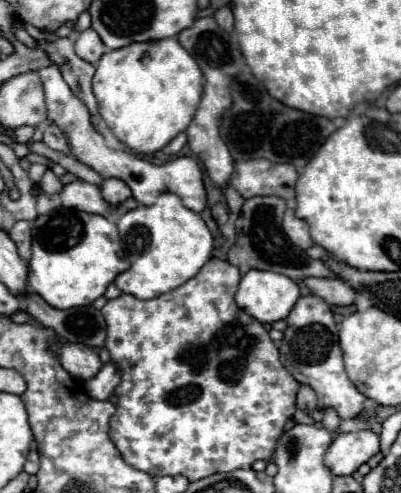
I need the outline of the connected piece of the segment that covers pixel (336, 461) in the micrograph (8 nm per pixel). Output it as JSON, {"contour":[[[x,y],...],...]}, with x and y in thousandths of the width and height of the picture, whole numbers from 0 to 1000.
{"contour":[[[930,874],[845,878],[815,915],[815,947],[830,963],[875,963],[945,919],[945,882]]]}

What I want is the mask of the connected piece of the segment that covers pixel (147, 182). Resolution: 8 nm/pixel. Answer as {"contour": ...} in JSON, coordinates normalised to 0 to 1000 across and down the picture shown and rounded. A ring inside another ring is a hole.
{"contour":[[[112,136],[92,144],[102,164],[107,164],[107,185],[112,185],[112,213],[117,213],[117,229],[122,241],[162,270],[167,290],[177,298],[177,310],[212,335],[222,335],[227,343],[237,343],[252,359],[292,359],[307,363],[327,387],[332,400],[352,412],[352,416],[372,416],[387,412],[392,396],[421,387],[451,400],[456,416],[486,432],[501,432],[516,416],[516,391],[511,391],[511,375],[506,375],[506,347],[496,343],[496,335],[476,323],[476,318],[441,318],[411,335],[382,335],[372,327],[347,323],[332,310],[317,310],[307,302],[277,302],[262,294],[262,282],[252,270],[242,270],[227,254],[227,233],[212,217],[212,209],[202,209],[182,185],[172,181],[172,172],[157,164],[152,144],[142,136]]]}

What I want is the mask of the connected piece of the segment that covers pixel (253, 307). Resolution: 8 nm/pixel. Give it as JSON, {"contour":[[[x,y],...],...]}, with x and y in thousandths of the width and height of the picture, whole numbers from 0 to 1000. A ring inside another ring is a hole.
{"contour":[[[621,550],[601,562],[586,611],[641,651],[686,655],[716,647],[746,598],[746,578],[716,558],[681,550]]]}

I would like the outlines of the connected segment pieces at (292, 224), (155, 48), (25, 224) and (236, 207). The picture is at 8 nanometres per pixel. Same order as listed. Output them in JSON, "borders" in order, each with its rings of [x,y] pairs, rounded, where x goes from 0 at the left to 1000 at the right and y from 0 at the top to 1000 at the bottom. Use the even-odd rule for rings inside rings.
{"borders":[[[[716,424],[716,428],[711,428],[706,465],[711,465],[716,481],[721,481],[741,501],[751,501],[751,505],[781,501],[781,485],[776,485],[776,477],[771,477],[771,456],[766,456],[756,444],[741,444],[731,424]]],[[[387,79],[382,87],[327,87],[322,95],[302,95],[262,108],[232,156],[232,189],[247,209],[247,233],[262,254],[312,290],[317,302],[337,310],[387,310],[406,302],[431,278],[466,262],[476,249],[491,213],[506,189],[506,152],[491,136],[486,120],[431,79]]],[[[42,448],[27,460],[22,481],[37,489],[52,525],[72,529],[77,525],[77,452],[72,448]]],[[[569,377],[559,385],[559,394],[571,424],[581,432],[596,434],[601,428],[601,420],[608,412],[608,404],[596,396],[596,391],[591,391],[591,387],[579,377]]]]}

